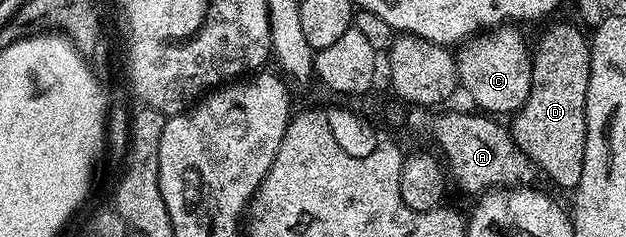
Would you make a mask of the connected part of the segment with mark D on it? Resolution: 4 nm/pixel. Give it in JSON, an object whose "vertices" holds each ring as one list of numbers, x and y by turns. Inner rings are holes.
{"vertices":[[557,23,546,29,545,36,537,43,537,51,535,47,532,52,531,93,511,119,511,134,515,145,519,145,519,149,540,174,542,171,551,182,558,183,561,187,569,187,568,189,575,189,579,185,579,177,583,177,583,149,587,141,585,114,590,40,584,35,585,31,580,26,577,27,572,27,569,23]]}

